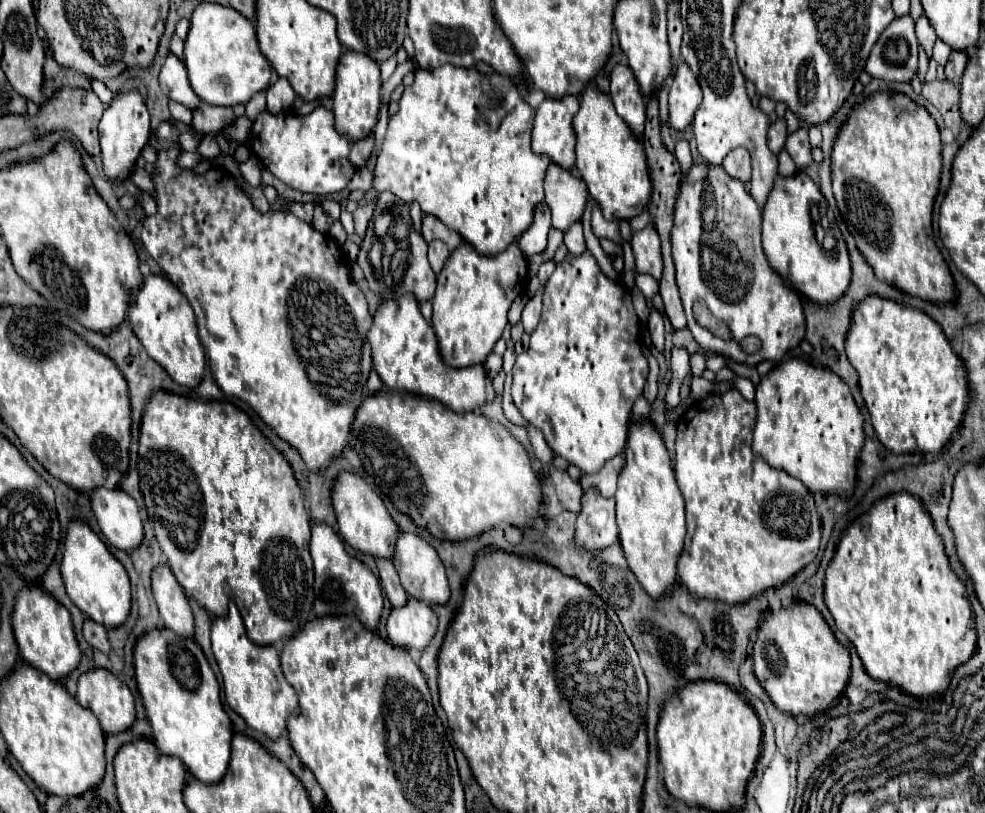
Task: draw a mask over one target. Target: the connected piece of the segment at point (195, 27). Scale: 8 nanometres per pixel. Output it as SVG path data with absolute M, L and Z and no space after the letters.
M200 2L196 6L184 42L184 58L192 90L210 106L248 104L254 94L270 84L272 68L258 48L254 22L230 6L214 2Z

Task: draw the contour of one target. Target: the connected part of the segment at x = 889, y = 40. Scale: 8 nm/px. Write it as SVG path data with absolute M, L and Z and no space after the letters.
M912 16L896 18L872 48L866 72L888 82L910 82L918 68L918 38Z

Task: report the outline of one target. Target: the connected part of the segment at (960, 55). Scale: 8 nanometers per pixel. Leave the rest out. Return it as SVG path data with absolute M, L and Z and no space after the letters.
M952 50L950 58L948 58L948 62L946 62L946 78L952 80L954 84L958 84L960 78L962 78L962 72L964 72L964 68L966 68L966 62L968 62L966 52L962 52L962 50Z

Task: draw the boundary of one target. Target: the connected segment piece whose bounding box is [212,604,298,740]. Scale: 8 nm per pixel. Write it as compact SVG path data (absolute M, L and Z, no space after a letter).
M230 604L228 614L212 622L212 650L222 672L228 706L238 712L250 728L264 732L272 740L282 736L286 732L286 718L298 710L298 696L282 676L276 646L252 644L236 604Z

